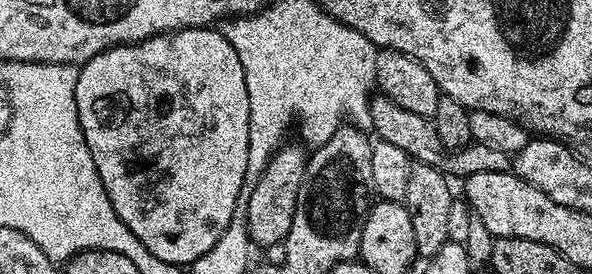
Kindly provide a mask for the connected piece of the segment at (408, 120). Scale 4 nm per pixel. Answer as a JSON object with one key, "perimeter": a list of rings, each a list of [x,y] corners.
{"perimeter":[[[376,92],[371,95],[366,118],[367,121],[372,121],[372,126],[376,129],[375,137],[379,141],[395,144],[398,148],[402,148],[402,152],[412,157],[413,163],[437,167],[453,179],[463,180],[474,172],[502,172],[509,169],[509,154],[498,152],[498,148],[486,148],[486,144],[481,142],[473,142],[470,146],[446,153],[432,118],[418,116],[418,112],[410,112],[407,108],[402,108],[402,104],[394,104],[394,100],[390,100],[385,94]]]}

